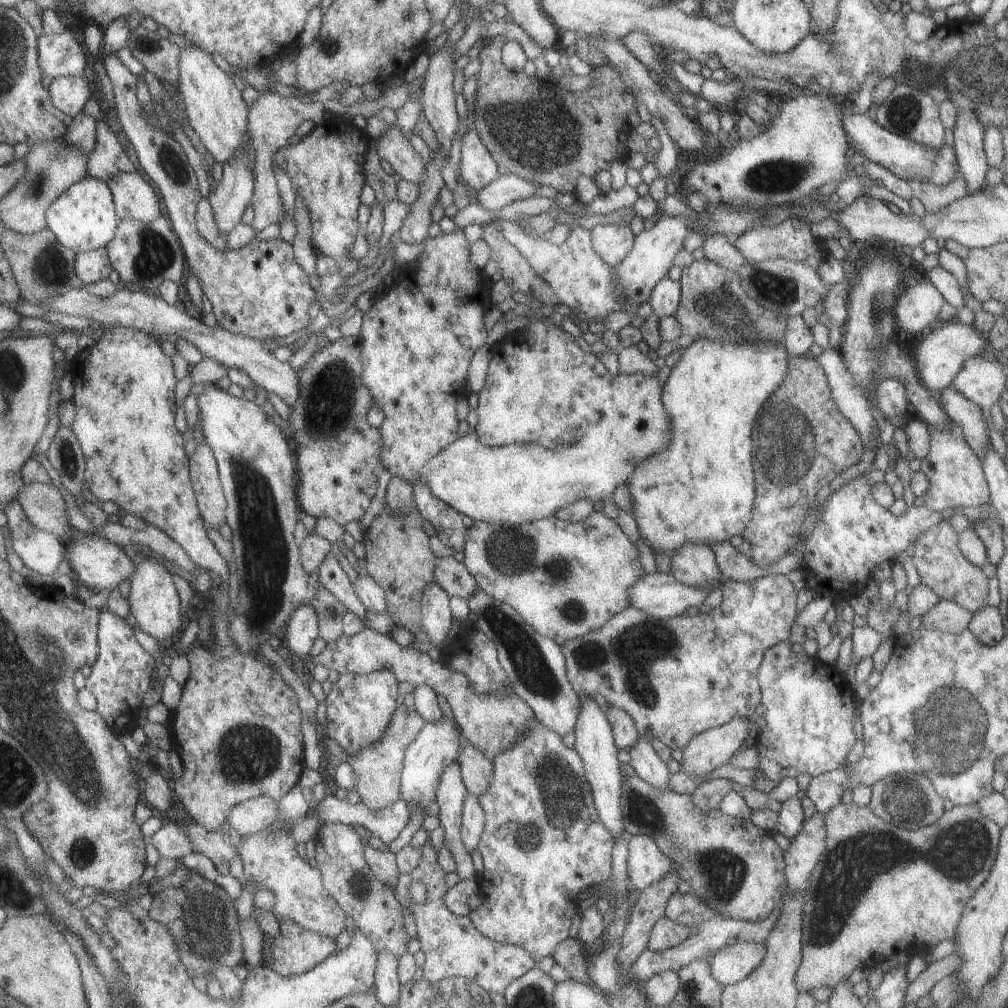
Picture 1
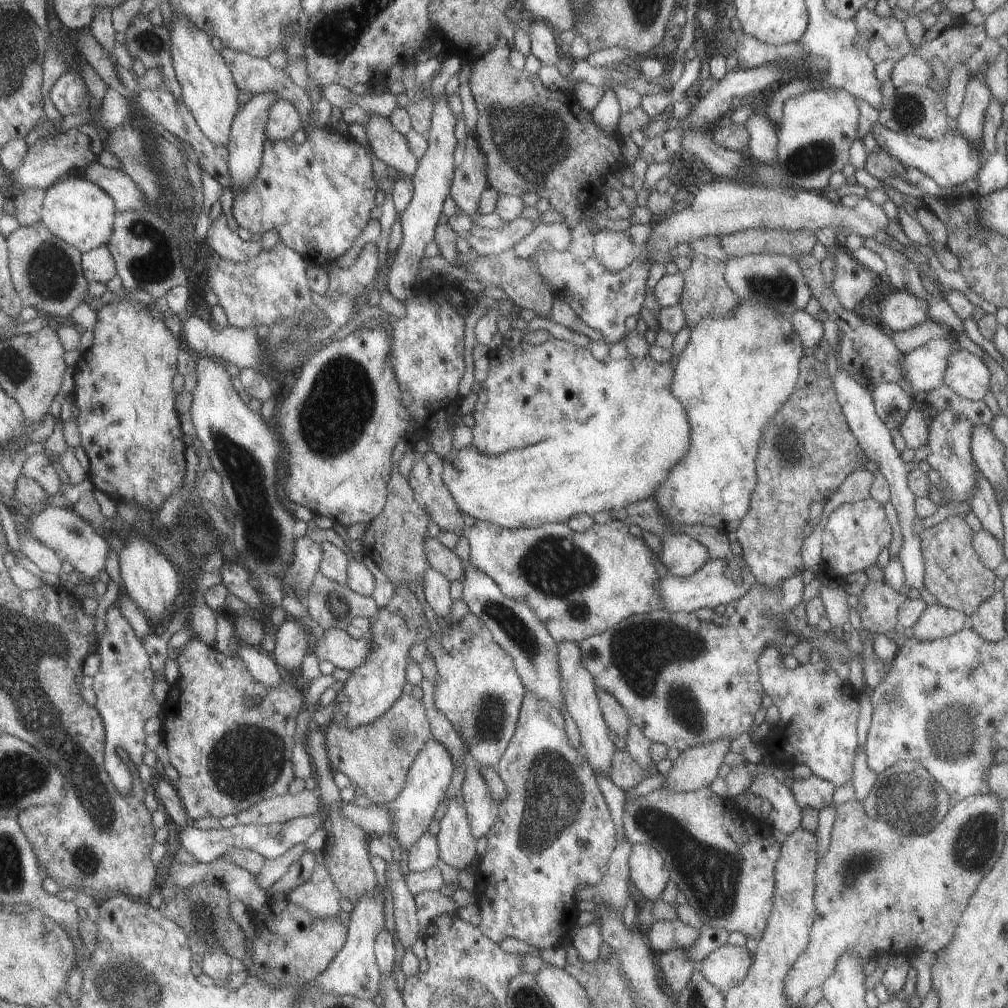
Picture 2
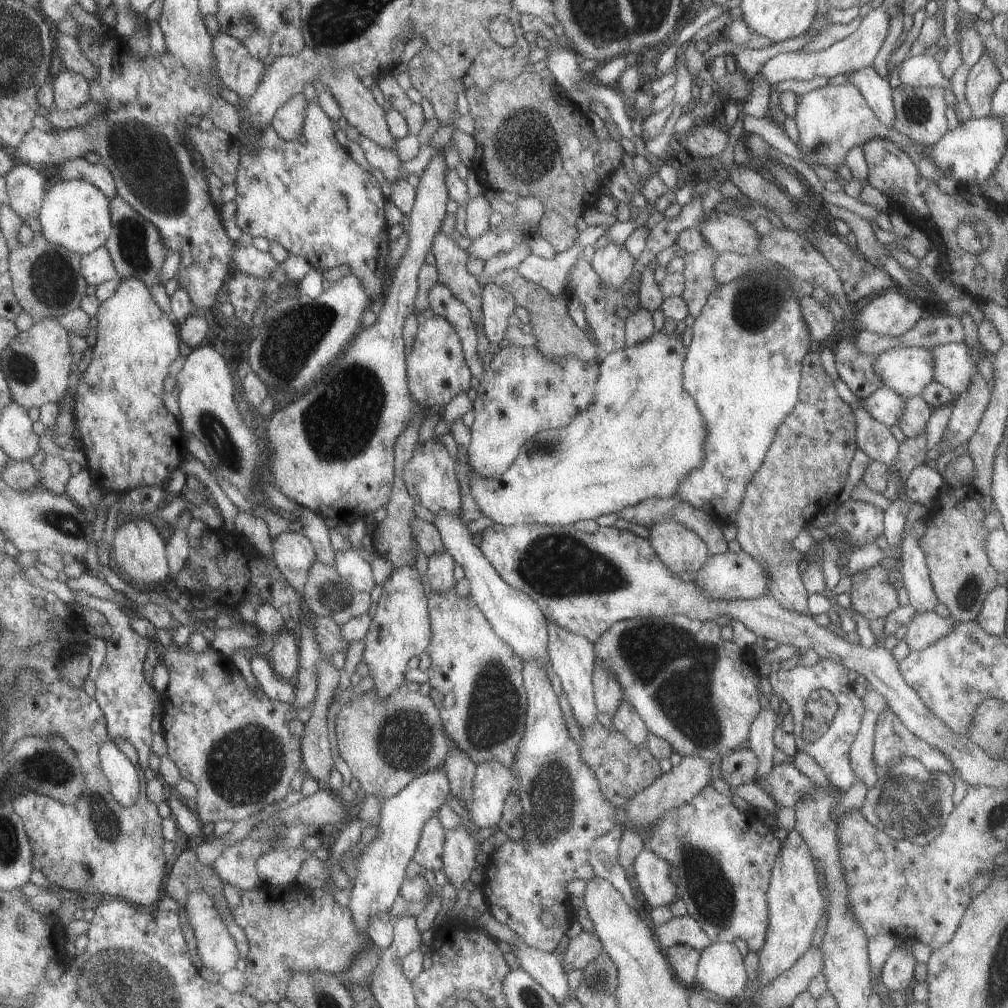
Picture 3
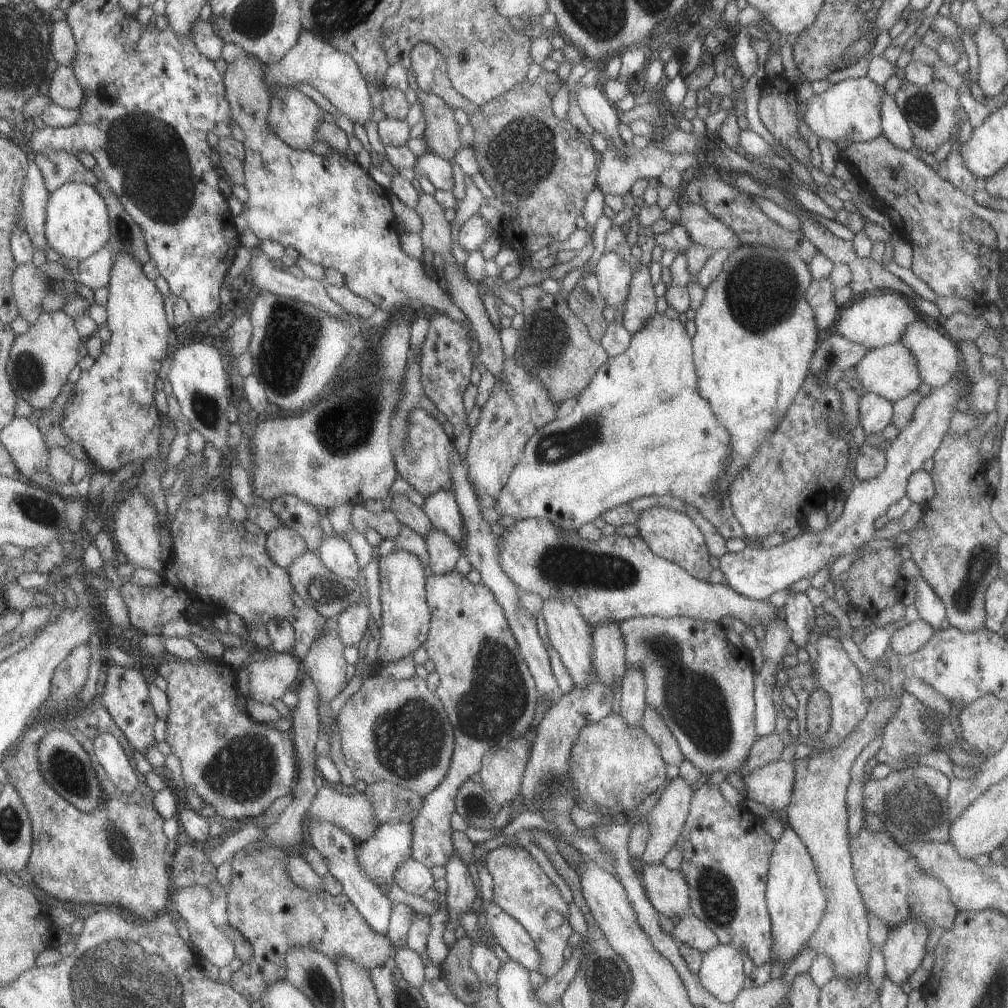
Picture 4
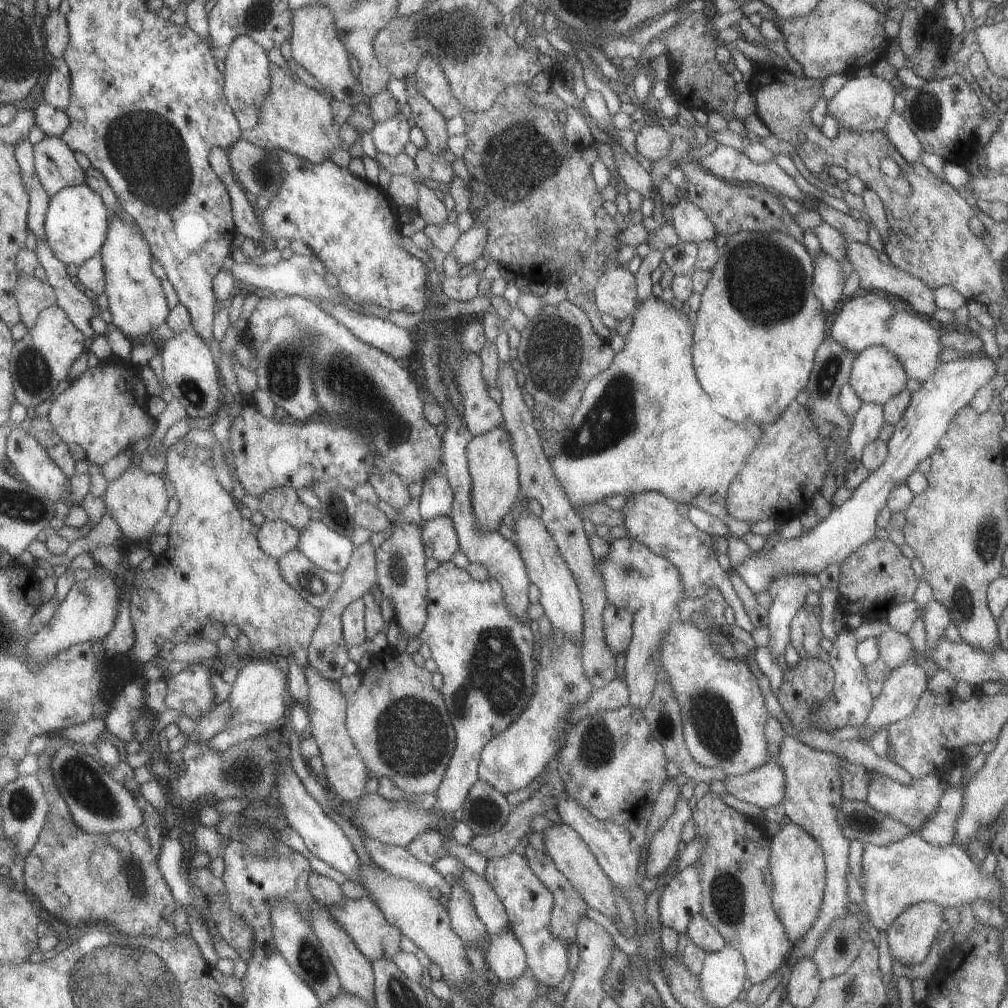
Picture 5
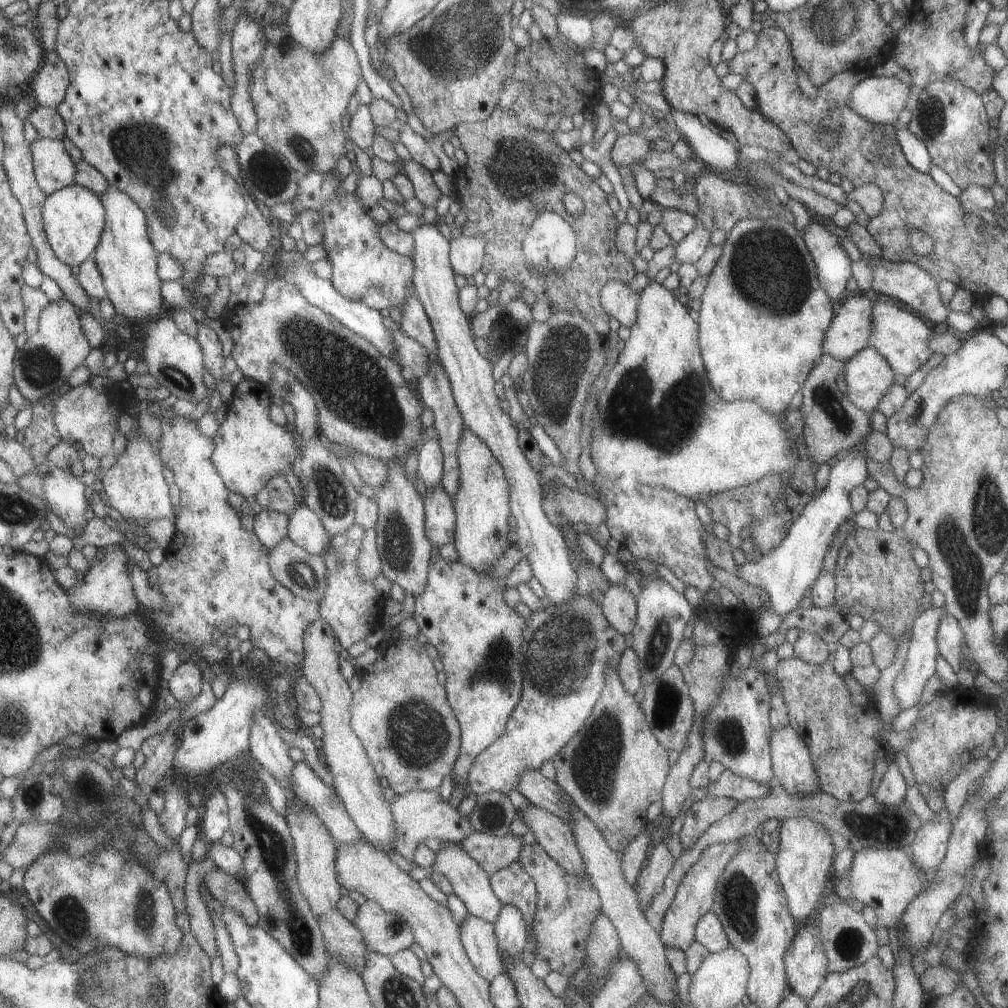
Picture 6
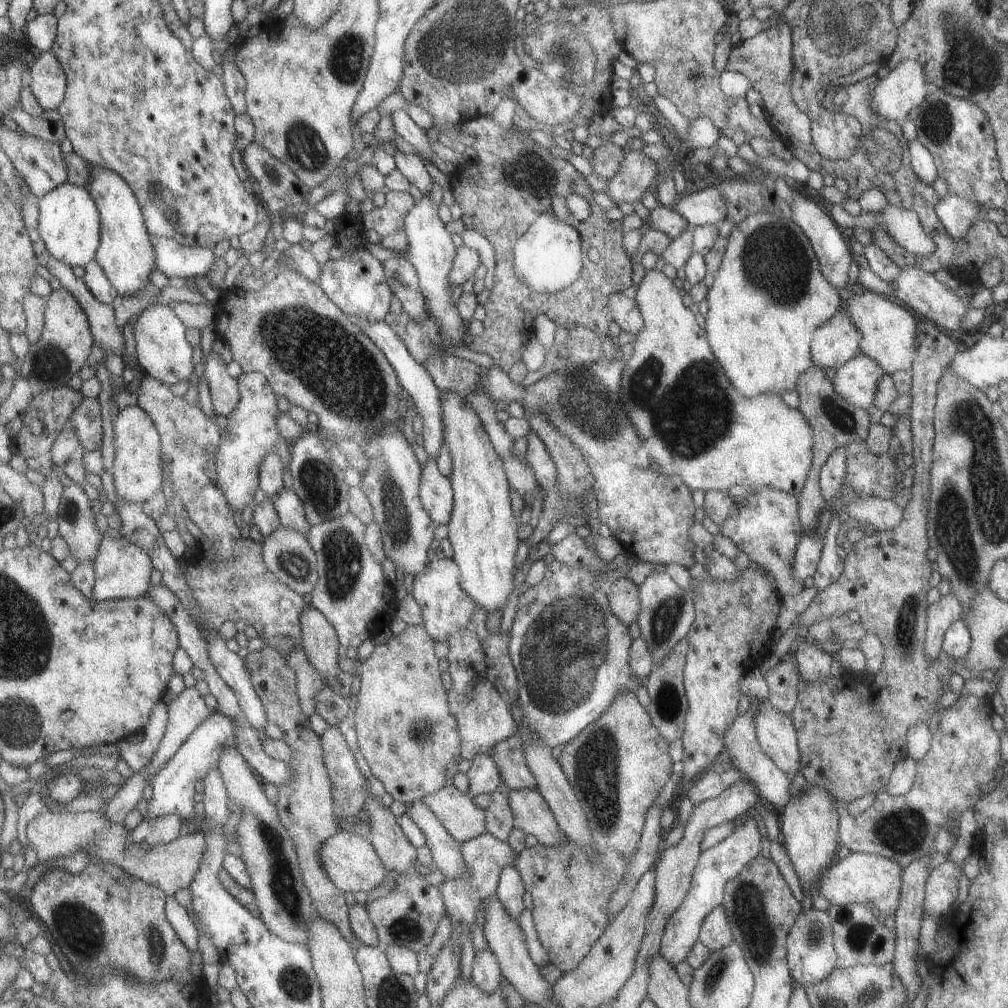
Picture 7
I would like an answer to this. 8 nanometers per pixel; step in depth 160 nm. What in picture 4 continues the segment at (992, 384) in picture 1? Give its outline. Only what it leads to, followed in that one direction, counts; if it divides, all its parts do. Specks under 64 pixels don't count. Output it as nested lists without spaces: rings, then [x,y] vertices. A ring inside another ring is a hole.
[[[920,316],[902,330],[898,341],[912,353],[920,382],[931,389],[944,385],[951,377],[957,376],[960,362],[957,345],[942,334],[935,323]]]

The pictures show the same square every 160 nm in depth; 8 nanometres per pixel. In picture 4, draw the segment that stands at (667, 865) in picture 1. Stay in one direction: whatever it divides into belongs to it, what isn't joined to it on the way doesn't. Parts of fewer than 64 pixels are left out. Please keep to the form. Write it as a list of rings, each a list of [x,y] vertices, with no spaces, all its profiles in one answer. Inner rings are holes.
[[[662,863],[644,864],[641,884],[657,914],[669,918],[688,913],[688,882],[679,871],[667,869]]]

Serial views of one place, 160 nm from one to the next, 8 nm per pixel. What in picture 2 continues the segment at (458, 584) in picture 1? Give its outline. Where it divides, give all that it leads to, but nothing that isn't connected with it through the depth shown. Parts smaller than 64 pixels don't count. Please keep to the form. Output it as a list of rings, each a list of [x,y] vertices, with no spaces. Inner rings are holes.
[[[436,537],[426,538],[425,550],[431,567],[446,574],[449,580],[463,582],[466,564],[453,550],[444,546]]]

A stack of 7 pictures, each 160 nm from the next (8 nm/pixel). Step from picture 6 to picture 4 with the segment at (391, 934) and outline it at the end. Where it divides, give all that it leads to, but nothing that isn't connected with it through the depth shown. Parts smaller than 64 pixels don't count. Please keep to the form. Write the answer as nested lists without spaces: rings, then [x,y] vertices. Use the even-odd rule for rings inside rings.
[[[253,843],[237,851],[232,861],[232,879],[229,889],[228,917],[230,926],[239,929],[254,948],[252,959],[236,969],[229,984],[244,994],[251,1002],[257,1002],[262,994],[273,984],[285,979],[287,974],[286,954],[291,947],[301,945],[329,955],[335,962],[339,957],[347,957],[364,966],[369,972],[383,966],[396,954],[397,948],[387,934],[378,933],[365,920],[355,903],[343,892],[339,896],[330,892],[312,893],[301,888],[289,874],[286,862],[288,854],[285,849],[267,847],[260,849]]]

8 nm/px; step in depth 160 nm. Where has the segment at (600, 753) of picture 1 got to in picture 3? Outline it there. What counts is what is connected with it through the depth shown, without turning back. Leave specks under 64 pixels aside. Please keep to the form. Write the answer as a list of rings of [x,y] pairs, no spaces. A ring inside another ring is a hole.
[[[548,619],[548,633],[550,664],[560,678],[563,691],[567,696],[577,724],[580,728],[588,727],[596,720],[595,716],[598,714],[592,686],[592,670],[595,668],[593,642],[590,641],[590,638],[585,638],[585,635],[575,634],[551,619]]]

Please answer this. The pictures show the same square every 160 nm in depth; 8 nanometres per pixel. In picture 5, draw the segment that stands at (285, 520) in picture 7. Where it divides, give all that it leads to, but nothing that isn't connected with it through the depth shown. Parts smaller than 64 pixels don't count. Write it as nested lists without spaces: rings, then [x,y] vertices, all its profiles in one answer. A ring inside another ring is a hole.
[[[316,519],[300,531],[298,549],[317,566],[343,574],[356,546],[352,539]]]

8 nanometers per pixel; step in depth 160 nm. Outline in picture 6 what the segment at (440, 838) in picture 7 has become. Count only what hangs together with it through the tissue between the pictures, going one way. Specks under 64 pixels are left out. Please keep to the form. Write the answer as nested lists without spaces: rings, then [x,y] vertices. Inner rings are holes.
[[[447,843],[436,854],[434,872],[443,875],[450,882],[454,894],[464,903],[468,913],[495,923],[504,906],[493,891],[490,875],[481,868],[479,862],[467,854],[460,843]]]

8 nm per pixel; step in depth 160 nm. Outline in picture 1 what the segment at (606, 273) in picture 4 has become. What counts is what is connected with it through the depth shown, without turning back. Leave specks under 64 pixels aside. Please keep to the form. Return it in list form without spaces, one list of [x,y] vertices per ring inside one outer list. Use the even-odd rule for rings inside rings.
[[[625,223],[595,225],[590,229],[593,252],[609,267],[617,265],[629,254],[634,238]]]

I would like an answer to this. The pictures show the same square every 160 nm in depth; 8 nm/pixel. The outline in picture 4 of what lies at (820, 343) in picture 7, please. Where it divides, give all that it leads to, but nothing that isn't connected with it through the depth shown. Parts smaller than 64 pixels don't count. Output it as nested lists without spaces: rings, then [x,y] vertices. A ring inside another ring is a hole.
[[[884,291],[883,294],[873,294],[873,296],[861,298],[847,306],[834,322],[835,332],[847,340],[871,350],[897,342],[902,330],[905,330],[909,323],[919,317],[919,312],[908,299],[895,291]]]

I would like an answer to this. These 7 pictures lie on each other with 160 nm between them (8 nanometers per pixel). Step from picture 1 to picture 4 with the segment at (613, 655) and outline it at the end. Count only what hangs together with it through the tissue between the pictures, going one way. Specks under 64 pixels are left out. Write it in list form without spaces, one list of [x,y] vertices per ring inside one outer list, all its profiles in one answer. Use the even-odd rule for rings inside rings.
[[[631,617],[618,622],[623,635],[624,661],[627,667],[642,670],[646,686],[646,708],[653,707],[666,724],[684,760],[692,764],[703,778],[717,770],[727,774],[740,768],[751,745],[758,737],[753,724],[754,672],[746,652],[738,653],[725,638],[725,629],[716,622],[689,617]]]

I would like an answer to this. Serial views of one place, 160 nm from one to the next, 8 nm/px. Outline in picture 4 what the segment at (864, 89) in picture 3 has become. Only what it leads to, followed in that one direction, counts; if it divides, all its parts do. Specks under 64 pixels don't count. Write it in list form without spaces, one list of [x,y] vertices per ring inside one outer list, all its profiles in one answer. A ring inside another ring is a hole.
[[[885,94],[882,97],[880,108],[880,125],[883,135],[894,147],[902,151],[912,150],[912,132],[905,122],[905,117],[895,104],[894,98]]]

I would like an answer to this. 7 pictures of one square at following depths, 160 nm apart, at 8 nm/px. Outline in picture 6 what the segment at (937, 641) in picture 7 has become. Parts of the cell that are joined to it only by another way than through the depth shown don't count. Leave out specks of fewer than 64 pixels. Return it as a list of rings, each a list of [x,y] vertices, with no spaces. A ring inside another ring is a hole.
[[[930,607],[920,611],[920,614],[913,620],[903,665],[897,676],[893,678],[891,686],[891,694],[895,698],[893,702],[897,702],[897,708],[900,711],[918,704],[925,682],[935,673],[935,660],[939,656],[937,646],[935,646],[935,632],[937,632],[937,624],[943,618],[943,614],[946,614],[943,608]]]

